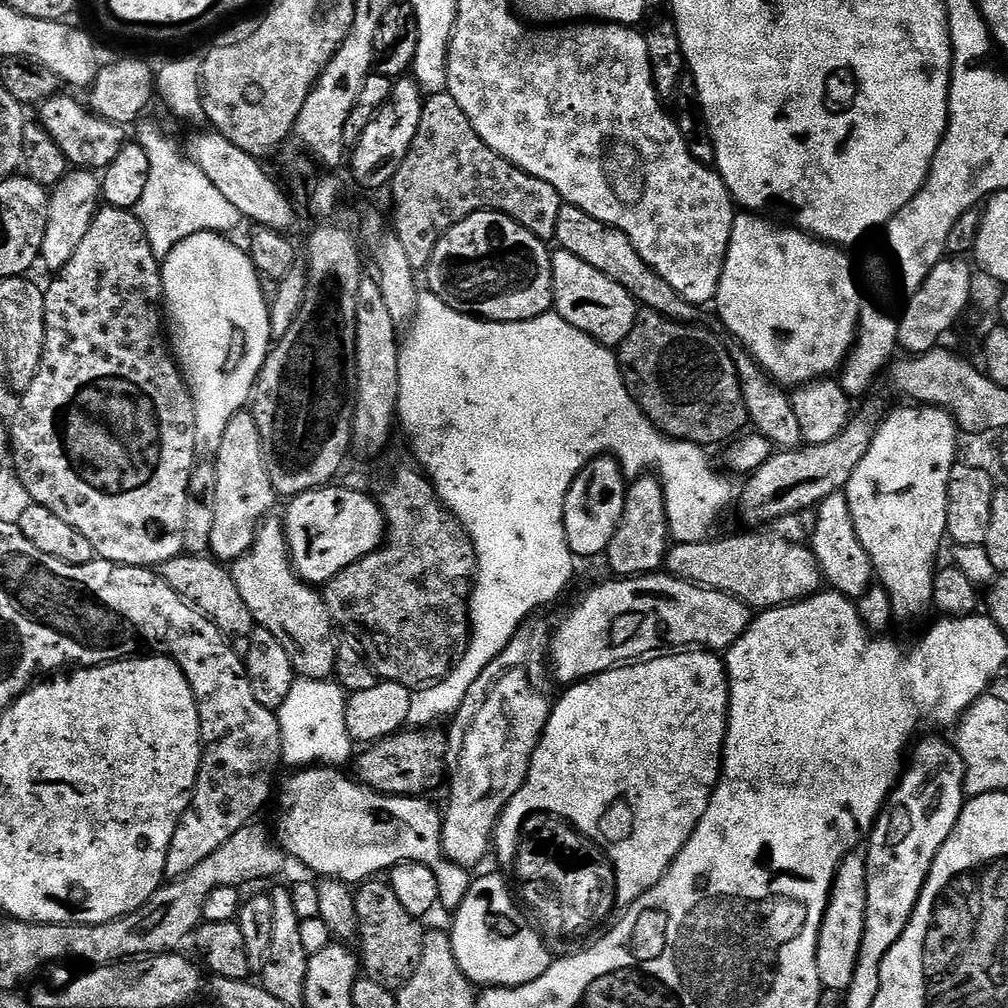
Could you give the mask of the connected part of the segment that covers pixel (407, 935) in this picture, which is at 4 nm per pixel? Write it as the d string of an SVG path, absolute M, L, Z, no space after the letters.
M372 878L355 889L356 917L358 918L358 956L362 961L362 972L367 979L382 986L398 990L418 970L422 958L425 925L415 916L406 914L402 902L394 894L391 884L380 878Z

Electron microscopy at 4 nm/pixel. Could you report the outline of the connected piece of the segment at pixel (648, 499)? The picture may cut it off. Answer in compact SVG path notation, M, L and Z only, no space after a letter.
M641 474L627 485L622 518L614 530L614 538L610 538L606 559L612 567L611 575L616 578L631 578L659 573L669 547L664 491L655 475Z

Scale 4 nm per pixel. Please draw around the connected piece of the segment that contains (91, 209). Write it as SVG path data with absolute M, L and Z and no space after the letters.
M69 170L51 189L48 197L48 217L46 218L46 234L42 238L40 260L48 268L59 270L74 258L74 250L86 238L86 230L90 230L90 222L97 208L102 204L100 191L101 177L92 170Z

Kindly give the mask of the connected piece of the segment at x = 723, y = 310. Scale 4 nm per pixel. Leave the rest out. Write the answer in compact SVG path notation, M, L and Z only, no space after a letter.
M747 210L741 211L734 218L714 309L739 347L752 355L777 385L799 386L831 377L852 351L862 303L861 297L858 298L856 294L852 264L844 253L847 251L809 236L799 228L779 228L764 218Z

